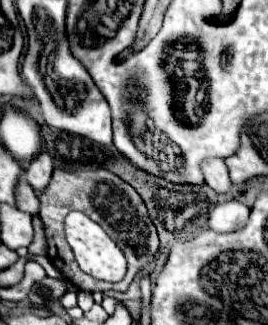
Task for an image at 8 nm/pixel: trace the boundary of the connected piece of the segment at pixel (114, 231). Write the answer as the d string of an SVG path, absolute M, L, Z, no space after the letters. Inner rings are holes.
M55 168L53 176L51 176L51 184L45 190L35 190L35 194L39 198L39 218L43 220L47 246L49 246L47 258L57 268L61 268L79 290L87 290L87 292L95 292L95 290L127 292L133 278L143 270L143 266L147 266L153 260L153 256L159 248L157 230L155 230L155 226L153 226L153 222L147 214L147 208L145 208L141 196L127 182L123 182L119 176L111 174L109 170L97 168L97 170L73 170L73 172L69 172L69 170ZM71 210L85 212L85 214L89 214L91 220L97 220L97 224L123 250L129 268L127 268L127 276L121 282L111 284L111 282L95 280L89 274L85 274L83 270L79 270L79 266L75 266L75 258L71 254L71 248L67 246L67 240L63 238L63 218Z

